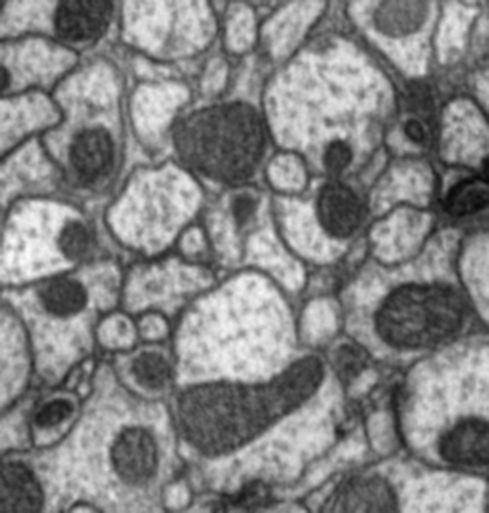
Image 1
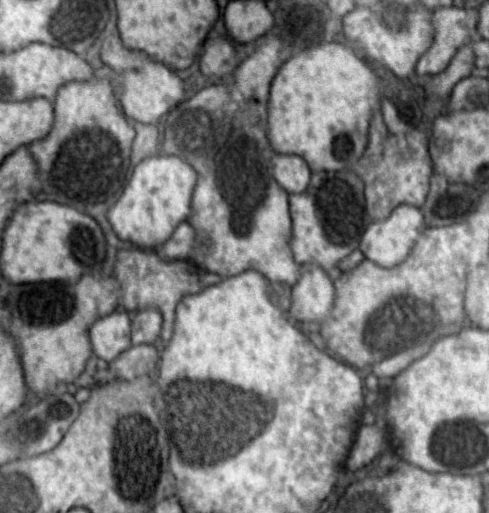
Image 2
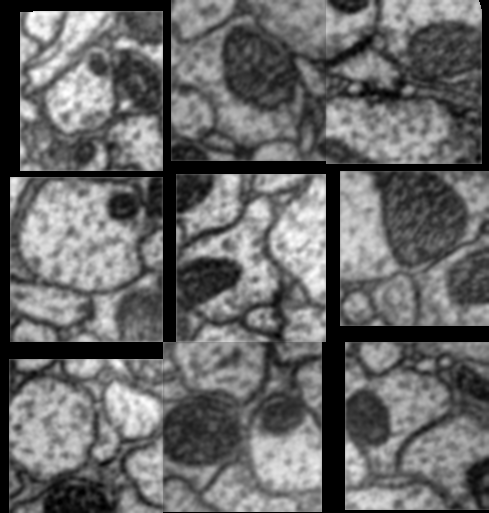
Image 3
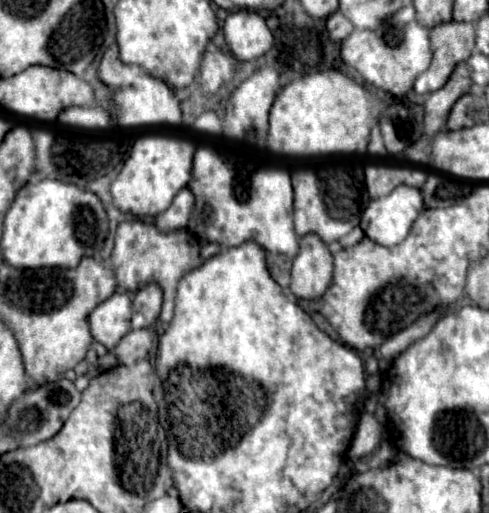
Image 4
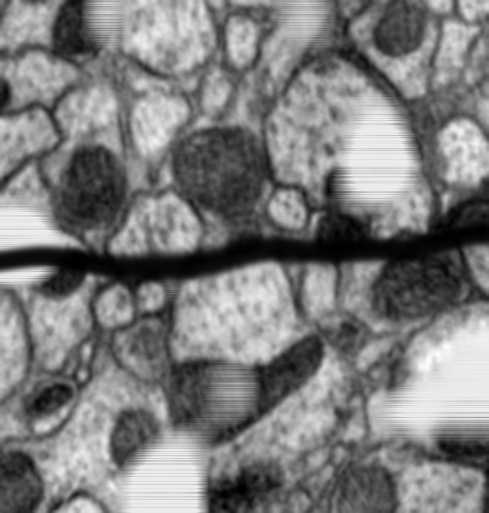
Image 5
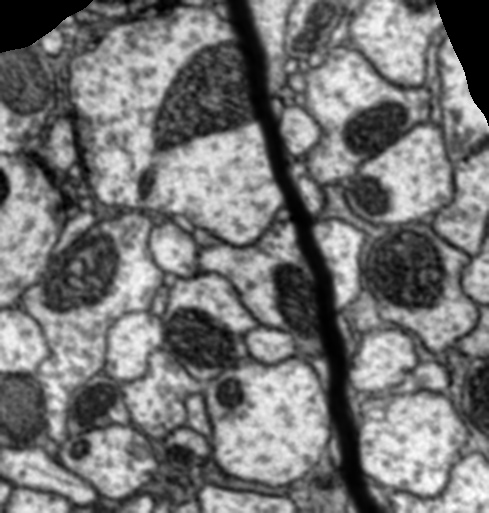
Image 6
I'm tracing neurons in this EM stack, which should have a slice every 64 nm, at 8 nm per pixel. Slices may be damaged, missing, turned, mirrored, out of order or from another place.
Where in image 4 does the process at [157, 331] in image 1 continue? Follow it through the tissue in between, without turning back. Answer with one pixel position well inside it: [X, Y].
[148, 301]

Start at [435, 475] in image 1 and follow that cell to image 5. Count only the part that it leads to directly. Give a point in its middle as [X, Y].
[385, 510]

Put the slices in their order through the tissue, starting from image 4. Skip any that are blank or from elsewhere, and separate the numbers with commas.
4, 2, 6, 3, 5, 1

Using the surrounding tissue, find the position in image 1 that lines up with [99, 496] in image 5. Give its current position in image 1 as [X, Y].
[99, 506]

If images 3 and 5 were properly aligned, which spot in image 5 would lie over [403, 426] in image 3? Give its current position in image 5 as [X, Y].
[35, 313]

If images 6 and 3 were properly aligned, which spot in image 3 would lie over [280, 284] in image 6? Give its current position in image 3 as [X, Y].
[221, 264]

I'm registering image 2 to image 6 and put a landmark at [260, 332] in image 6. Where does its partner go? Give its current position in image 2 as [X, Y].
[291, 188]

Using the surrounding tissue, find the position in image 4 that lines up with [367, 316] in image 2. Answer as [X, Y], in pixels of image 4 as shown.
[368, 295]

